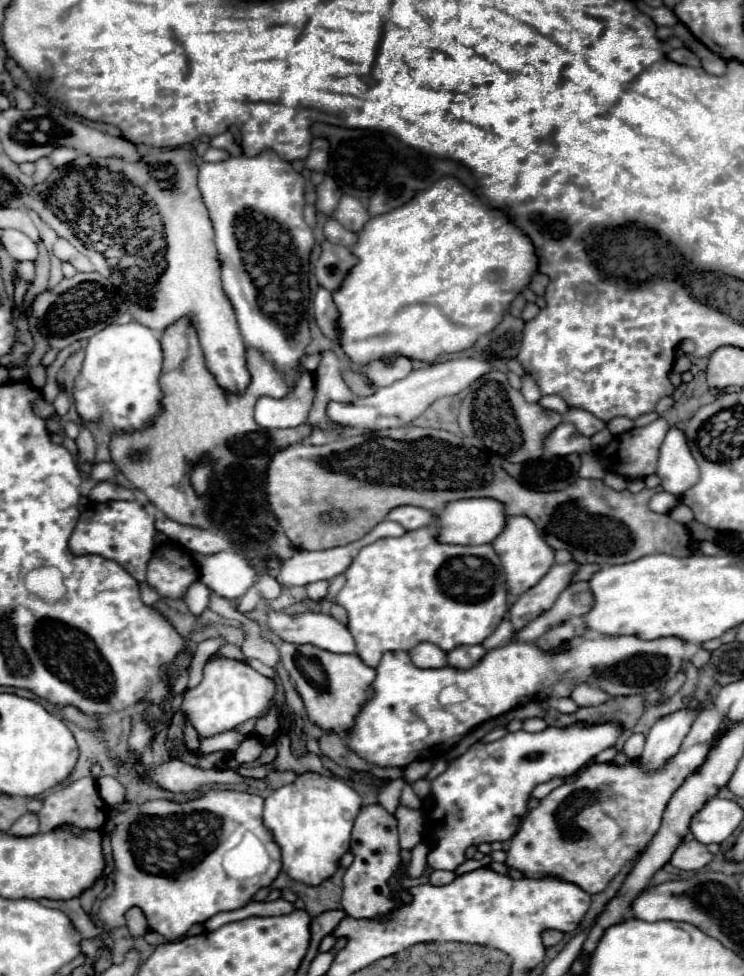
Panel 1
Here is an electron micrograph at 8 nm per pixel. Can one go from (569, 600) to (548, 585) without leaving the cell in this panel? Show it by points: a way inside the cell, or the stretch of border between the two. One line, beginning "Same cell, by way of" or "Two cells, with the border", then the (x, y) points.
Two cells, with the border (515, 630), (522, 629), (531, 620), (550, 610), (558, 600), (561, 592), (571, 584)

